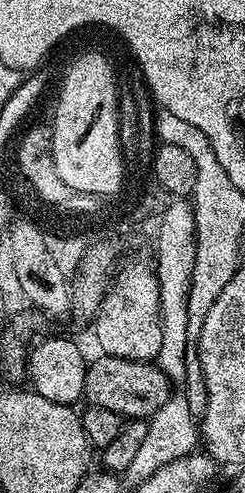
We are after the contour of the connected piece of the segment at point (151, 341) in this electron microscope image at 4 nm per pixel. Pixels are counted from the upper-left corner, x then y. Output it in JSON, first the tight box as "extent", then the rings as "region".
{"extent":[93,265,161,362],"region":[[[131,265],[123,270],[114,293],[107,298],[103,313],[93,322],[95,338],[104,355],[125,360],[149,362],[161,352],[161,308],[159,307],[159,277],[147,266]]]}

